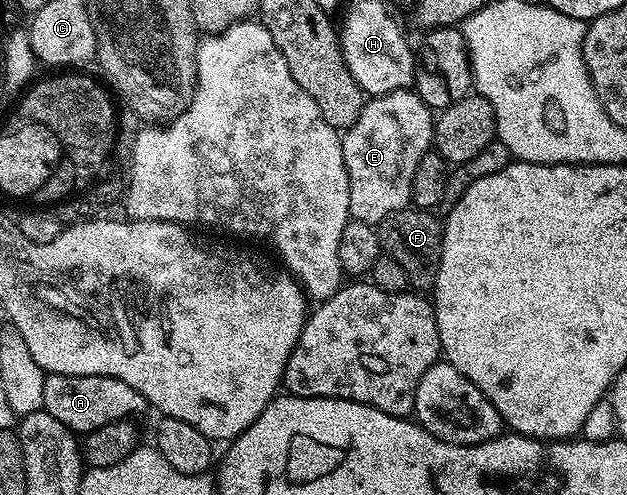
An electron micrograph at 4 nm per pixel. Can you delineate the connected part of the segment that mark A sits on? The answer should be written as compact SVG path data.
M56 373L46 374L44 379L42 412L53 415L53 419L57 419L60 423L65 423L65 427L69 427L71 432L76 435L92 433L114 421L138 418L138 413L147 408L146 399L137 391L133 391L133 387L129 387L129 383L121 383L121 379L113 379L105 375L57 375Z

